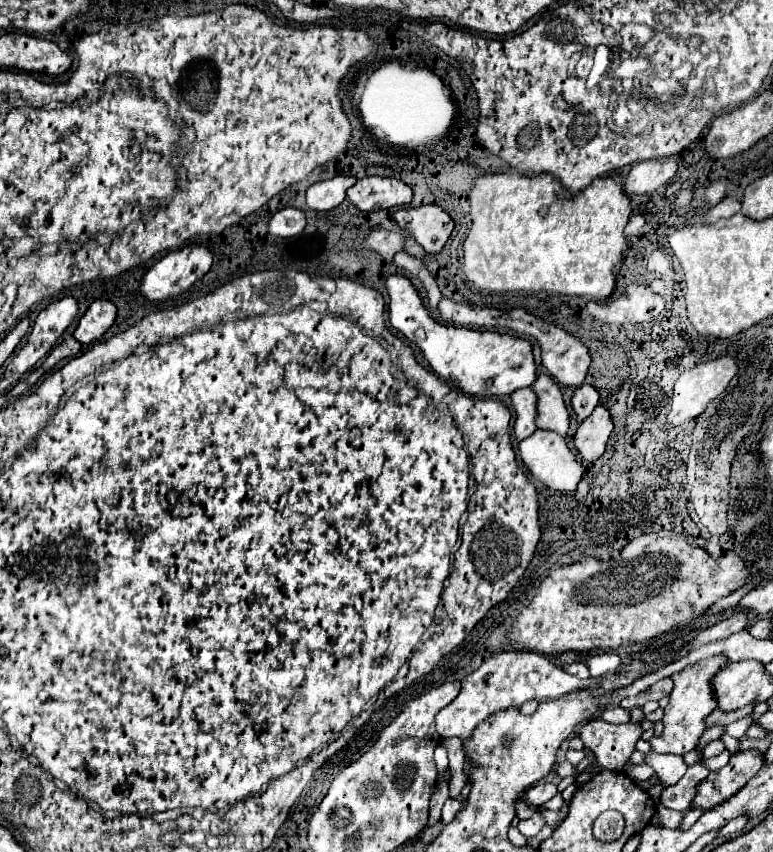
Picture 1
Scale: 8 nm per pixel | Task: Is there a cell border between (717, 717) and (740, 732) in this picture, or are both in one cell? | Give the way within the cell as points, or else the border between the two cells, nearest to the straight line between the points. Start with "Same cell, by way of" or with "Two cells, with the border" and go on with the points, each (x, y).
Two cells, with the border (725, 726), (751, 714)

